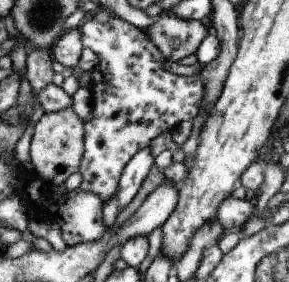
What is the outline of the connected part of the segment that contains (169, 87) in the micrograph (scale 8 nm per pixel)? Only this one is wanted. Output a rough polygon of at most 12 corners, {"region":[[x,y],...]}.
{"region":[[123,18],[81,30],[90,85],[83,192],[117,196],[127,164],[195,120],[200,73],[167,72]]}

